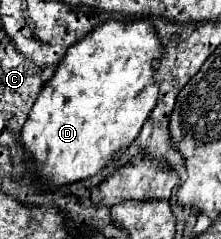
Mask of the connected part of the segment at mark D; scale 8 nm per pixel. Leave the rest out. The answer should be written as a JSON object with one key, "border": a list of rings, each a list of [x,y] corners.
{"border":[[[138,18],[132,22],[112,20],[98,24],[88,36],[68,48],[54,76],[44,84],[22,128],[26,152],[32,154],[36,170],[42,176],[42,182],[38,182],[38,186],[62,186],[90,178],[104,170],[110,160],[120,156],[120,150],[126,148],[140,134],[144,122],[156,106],[158,82],[154,78],[154,62],[162,56],[164,48],[160,44],[160,38],[152,22],[146,18]]]}

